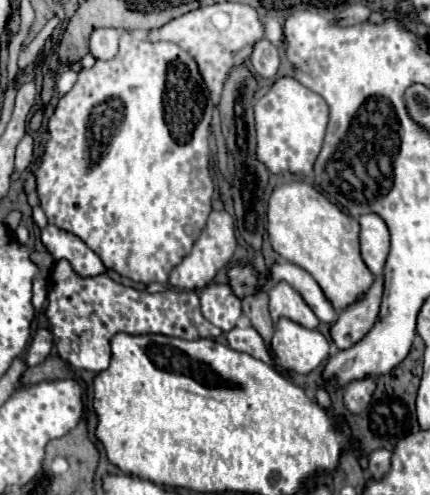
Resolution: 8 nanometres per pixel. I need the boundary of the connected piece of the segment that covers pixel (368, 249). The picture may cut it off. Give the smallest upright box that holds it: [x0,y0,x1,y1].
[359,214,389,276]

